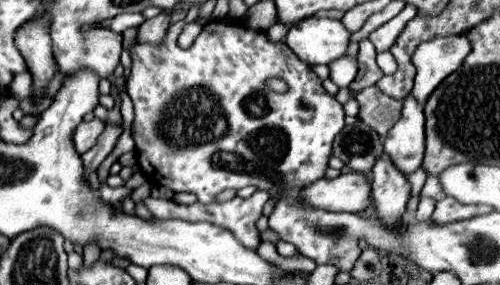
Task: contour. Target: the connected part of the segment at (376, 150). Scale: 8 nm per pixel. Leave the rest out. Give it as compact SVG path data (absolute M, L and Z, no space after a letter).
M356 121L354 125L346 125L334 139L334 157L342 159L344 165L358 173L368 173L382 155L382 141L374 129Z

